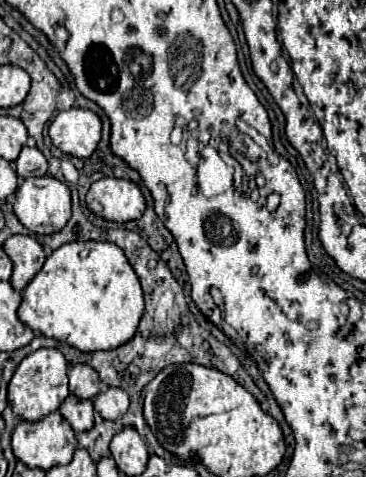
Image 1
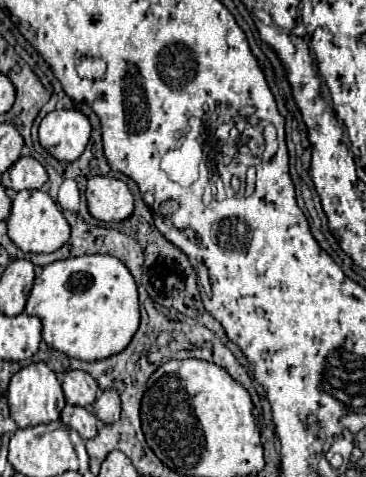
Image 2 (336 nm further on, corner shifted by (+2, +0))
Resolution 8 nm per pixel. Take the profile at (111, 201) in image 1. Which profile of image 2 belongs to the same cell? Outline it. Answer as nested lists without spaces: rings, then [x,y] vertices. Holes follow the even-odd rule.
[[[90,177],[86,199],[92,217],[100,221],[124,221],[134,209],[128,185],[114,177]]]

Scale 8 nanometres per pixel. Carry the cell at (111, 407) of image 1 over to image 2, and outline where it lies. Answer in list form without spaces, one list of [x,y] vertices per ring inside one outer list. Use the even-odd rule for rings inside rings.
[[[102,391],[102,395],[92,405],[92,413],[104,423],[116,423],[120,419],[120,395],[118,391]]]

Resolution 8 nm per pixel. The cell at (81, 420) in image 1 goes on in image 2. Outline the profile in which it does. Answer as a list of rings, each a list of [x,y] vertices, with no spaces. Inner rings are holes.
[[[66,405],[62,409],[62,415],[60,415],[60,421],[72,429],[78,431],[78,435],[82,439],[92,439],[96,437],[96,423],[98,419],[86,409],[86,407],[76,407],[76,405]]]

